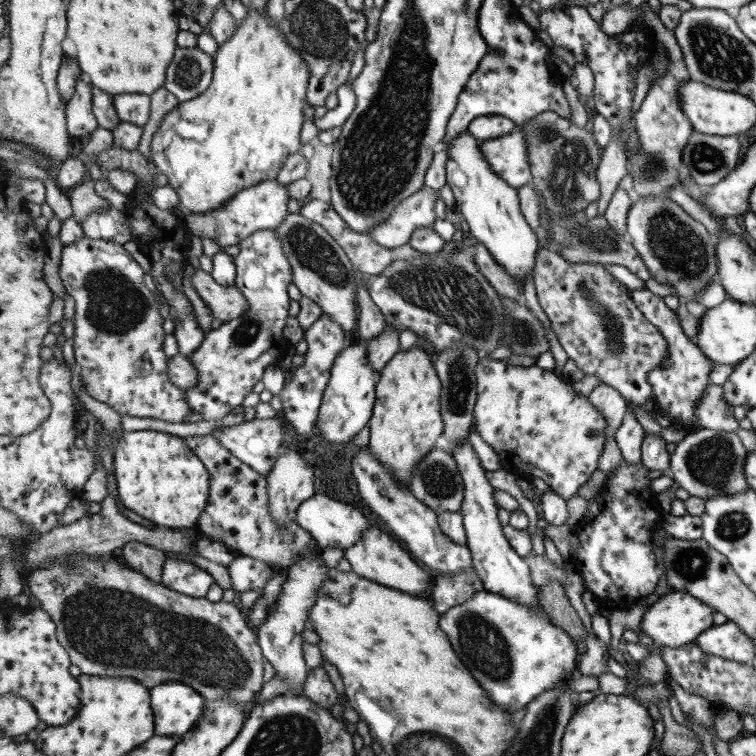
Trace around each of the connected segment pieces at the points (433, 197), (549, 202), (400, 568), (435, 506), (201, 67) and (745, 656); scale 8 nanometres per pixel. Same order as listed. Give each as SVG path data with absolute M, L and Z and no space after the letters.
M425 186L418 193L400 202L395 212L369 233L375 242L385 248L397 248L409 244L417 228L433 226L438 196L433 188Z
M547 110L518 128L529 142L531 184L544 197L550 215L564 217L578 213L601 198L597 168L603 148L595 143L589 125L579 127L570 118Z
M370 526L364 537L357 544L345 550L345 558L349 560L352 570L359 577L390 586L397 590L418 596L429 592L431 588L431 572L423 566L408 551L407 547L394 535L383 532L381 528Z
M443 448L431 449L418 466L410 489L439 515L442 512L460 513L466 486L455 457Z
M178 47L164 87L176 96L179 103L193 100L209 88L214 68L214 58L201 48Z
M730 620L713 625L699 636L697 642L705 652L725 660L751 665L754 657L754 642Z

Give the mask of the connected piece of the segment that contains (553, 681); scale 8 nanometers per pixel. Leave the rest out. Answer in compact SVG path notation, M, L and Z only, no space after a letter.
M480 590L464 603L441 614L440 622L455 650L459 650L465 666L491 694L491 700L510 713L527 707L544 692L553 690L562 678L577 669L580 649L575 645L574 638L564 628L557 626L545 609L534 609L502 594Z

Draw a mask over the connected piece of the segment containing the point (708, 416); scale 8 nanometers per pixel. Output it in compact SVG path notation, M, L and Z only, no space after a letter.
M719 386L707 388L697 403L696 415L703 429L711 428L733 433L738 428L738 420L733 417L729 404L721 398Z

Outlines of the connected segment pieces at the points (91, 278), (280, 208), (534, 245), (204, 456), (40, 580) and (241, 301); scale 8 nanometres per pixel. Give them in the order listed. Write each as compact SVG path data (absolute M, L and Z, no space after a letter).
M82 238L63 247L59 273L64 288L76 304L73 351L76 363L82 368L87 392L93 398L110 404L119 414L125 416L182 423L185 416L194 413L185 390L171 382L170 359L164 349L167 315L162 315L163 304L157 303L156 296L145 286L145 270L123 248L123 244L103 239Z
M277 179L266 180L258 185L251 185L249 189L242 190L233 200L227 201L222 209L213 213L196 213L185 211L186 224L196 236L212 237L213 232L222 228L222 235L216 239L216 244L222 249L225 246L239 245L246 238L253 236L260 230L271 230L281 226L289 216L290 195L288 186L281 184Z
M469 130L462 132L455 140L452 140L447 149L449 158L446 169L448 170L448 185L453 190L455 196L455 206L461 221L469 226L472 236L483 243L493 258L508 270L515 278L518 278L522 284L527 284L525 280L533 272L538 261L538 252L541 249L541 237L533 230L530 223L525 220L522 211L522 203L518 189L511 186L506 179L501 178L497 171L493 169L490 161L486 159L485 151L482 150L481 141L475 138Z
M213 435L184 438L187 446L198 454L211 475L209 504L199 518L197 529L216 541L225 541L236 556L245 555L281 568L293 566L307 553L316 553L322 547L316 538L299 523L277 524L270 511L268 477L221 445Z
M75 553L51 559L40 570L31 571L26 575L28 590L36 602L45 609L54 619L58 626L58 639L66 647L70 654L72 664L77 665L81 672L88 675L104 677L131 677L148 686L150 689L160 684L175 681L187 683L187 686L194 687L203 695L206 700L220 700L220 698L232 698L238 704L252 705L256 701L256 696L263 690L265 682L265 662L267 660L262 645L258 642L258 633L248 620L242 607L236 602L211 602L207 597L193 598L188 594L171 590L159 583L151 581L146 575L133 569L131 566L125 567L116 562L110 556L89 555L87 553Z
M195 270L191 279L199 298L211 310L213 318L226 323L239 319L249 311L249 300L236 284L223 286L212 273L202 270Z

